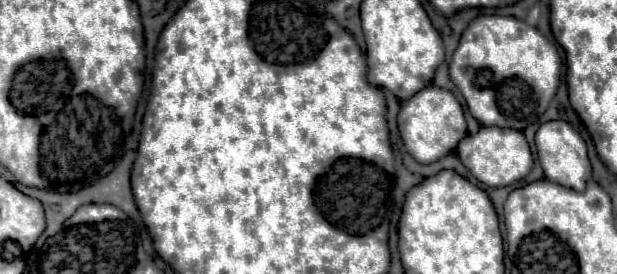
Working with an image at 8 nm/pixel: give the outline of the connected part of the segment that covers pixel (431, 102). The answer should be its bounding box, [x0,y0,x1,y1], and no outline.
[397,86,467,164]

